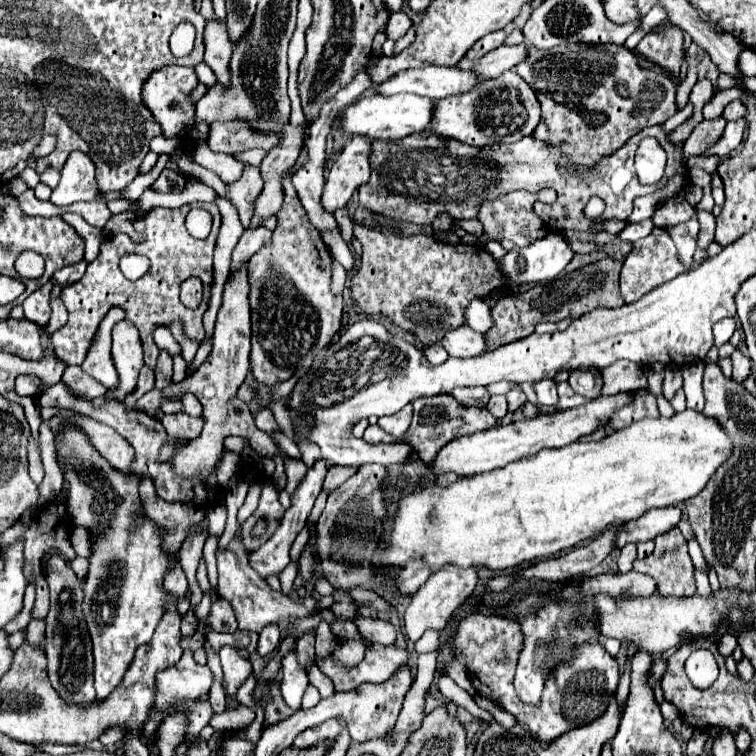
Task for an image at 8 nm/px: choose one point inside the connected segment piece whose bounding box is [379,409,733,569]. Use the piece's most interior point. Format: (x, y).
(534, 507)

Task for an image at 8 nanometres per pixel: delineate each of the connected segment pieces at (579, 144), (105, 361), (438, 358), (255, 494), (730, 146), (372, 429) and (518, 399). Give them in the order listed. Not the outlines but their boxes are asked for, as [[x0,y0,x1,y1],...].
[[515,43,677,167],[81,307,125,389],[425,345,447,365],[237,485,259,523],[705,118,747,159],[363,425,395,443],[507,385,525,413]]

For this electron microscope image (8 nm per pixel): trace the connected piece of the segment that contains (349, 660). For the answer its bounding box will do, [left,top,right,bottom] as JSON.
[333,641,365,667]

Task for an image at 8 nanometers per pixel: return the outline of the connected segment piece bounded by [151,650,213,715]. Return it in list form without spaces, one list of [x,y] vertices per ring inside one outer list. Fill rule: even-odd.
[[[186,650],[181,661],[161,673],[157,673],[157,697],[151,715],[159,709],[169,709],[173,701],[193,699],[207,695],[213,685],[213,673],[207,665],[199,665],[193,660],[193,652]]]

